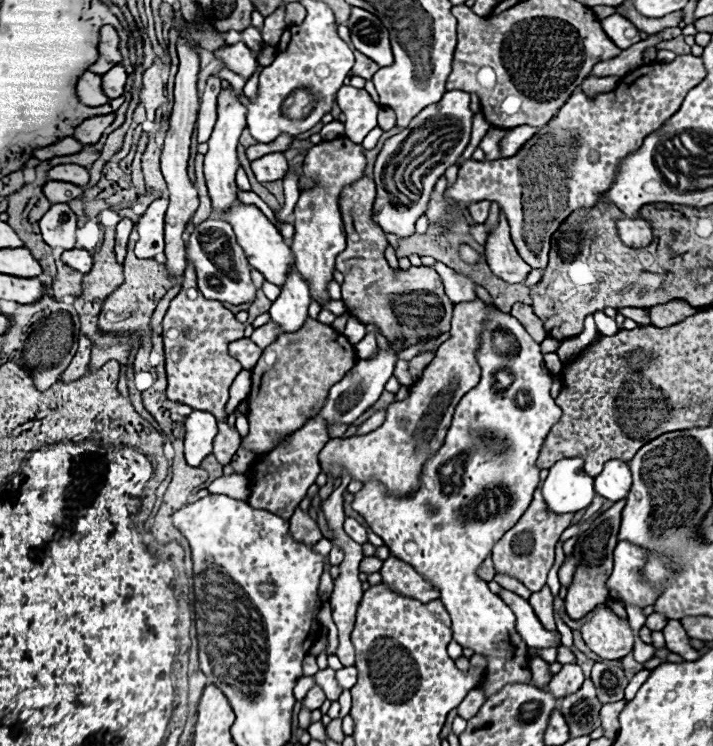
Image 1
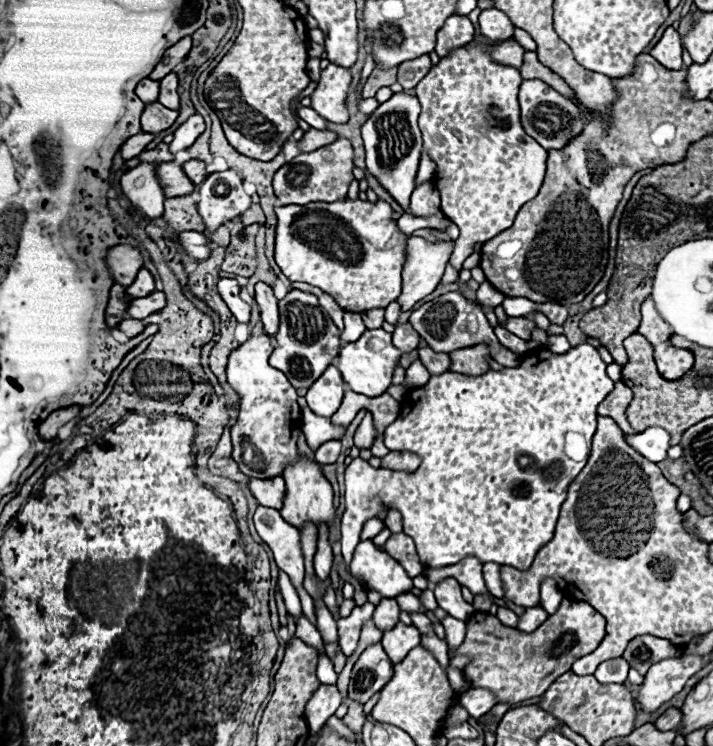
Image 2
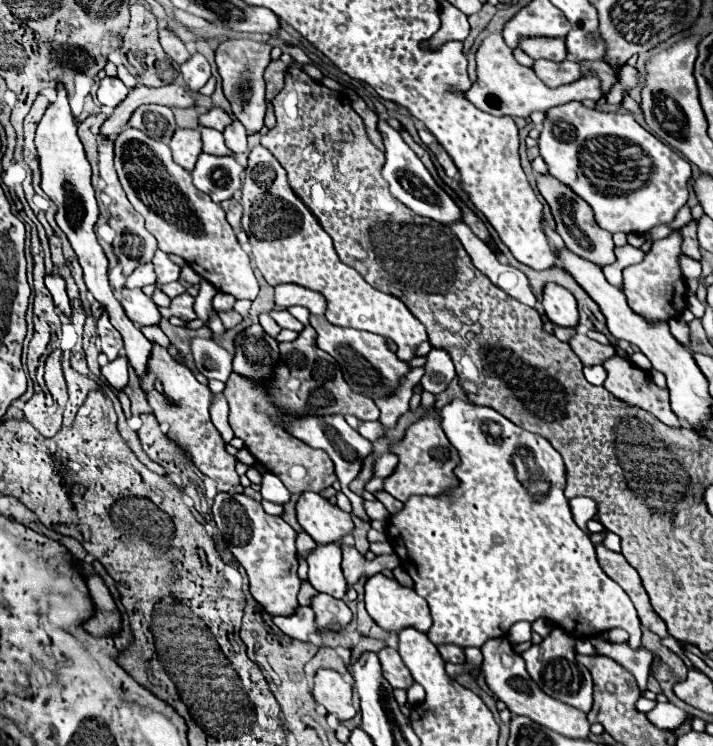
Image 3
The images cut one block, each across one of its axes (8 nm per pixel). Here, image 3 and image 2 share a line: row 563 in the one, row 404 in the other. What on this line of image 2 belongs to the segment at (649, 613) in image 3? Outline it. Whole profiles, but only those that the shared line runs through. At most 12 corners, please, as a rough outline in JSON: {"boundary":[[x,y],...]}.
{"boundary":[[622,382],[600,402],[598,414],[616,420],[624,432],[636,432],[624,410],[632,400]]}

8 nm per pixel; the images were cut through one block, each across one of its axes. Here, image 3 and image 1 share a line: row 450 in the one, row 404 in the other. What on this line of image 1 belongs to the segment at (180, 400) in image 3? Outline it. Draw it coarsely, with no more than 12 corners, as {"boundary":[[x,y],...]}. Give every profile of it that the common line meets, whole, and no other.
{"boundary":[[194,266],[164,318],[166,396],[218,420],[214,456],[240,434],[228,390],[244,324],[198,292]]}

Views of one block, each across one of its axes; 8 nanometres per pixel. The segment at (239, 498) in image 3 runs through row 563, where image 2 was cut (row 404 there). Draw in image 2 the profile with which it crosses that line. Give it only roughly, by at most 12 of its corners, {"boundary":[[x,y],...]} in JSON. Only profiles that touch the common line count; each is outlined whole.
{"boundary":[[262,330],[234,348],[232,458],[256,478],[298,456],[298,394]]}

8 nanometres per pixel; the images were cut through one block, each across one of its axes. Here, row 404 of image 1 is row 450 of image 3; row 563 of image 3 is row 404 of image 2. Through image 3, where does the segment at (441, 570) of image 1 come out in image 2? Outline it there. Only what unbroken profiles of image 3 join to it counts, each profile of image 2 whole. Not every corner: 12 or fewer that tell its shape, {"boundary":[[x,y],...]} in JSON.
{"boundary":[[590,344],[444,372],[344,470],[346,566],[398,510],[428,568],[528,570],[614,382]]}

